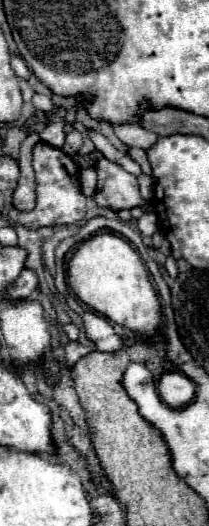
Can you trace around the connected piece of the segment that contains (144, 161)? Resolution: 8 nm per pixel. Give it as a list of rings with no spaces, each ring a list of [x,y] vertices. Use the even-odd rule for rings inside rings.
[[[130,148],[130,156],[140,164],[140,168],[144,170],[144,174],[152,176],[152,172],[150,172],[150,162],[148,162],[148,156],[146,156],[146,150],[142,150],[142,148]]]

